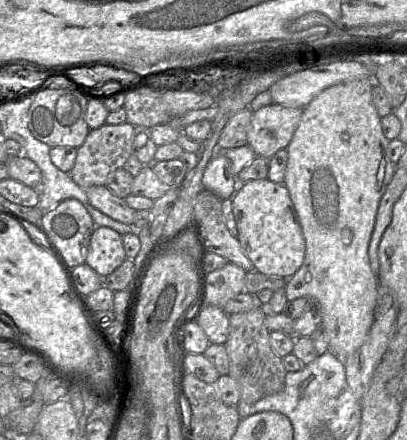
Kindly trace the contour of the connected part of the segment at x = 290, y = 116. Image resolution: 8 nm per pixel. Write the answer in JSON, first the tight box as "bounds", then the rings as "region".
{"bounds":[247,104,303,158],"region":[[[270,104],[253,112],[247,131],[247,145],[257,157],[271,158],[280,149],[286,149],[300,122],[303,108]]]}

